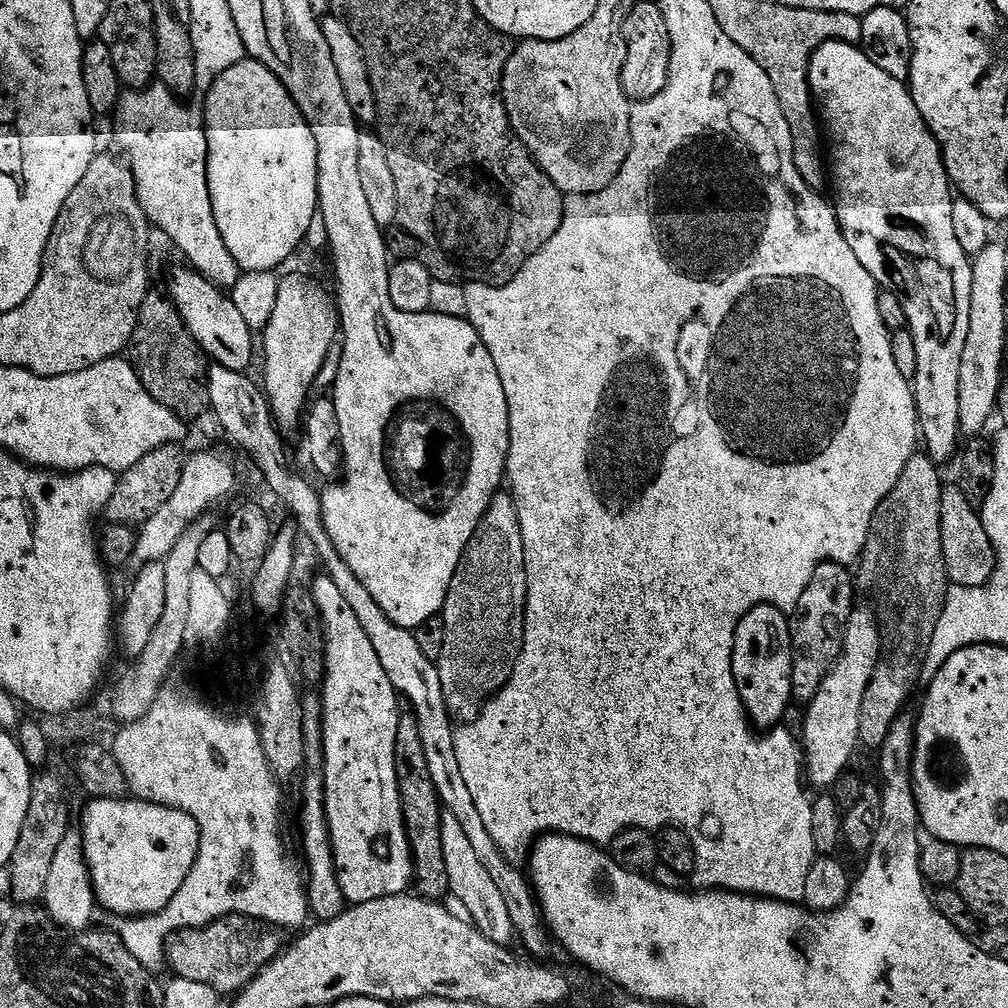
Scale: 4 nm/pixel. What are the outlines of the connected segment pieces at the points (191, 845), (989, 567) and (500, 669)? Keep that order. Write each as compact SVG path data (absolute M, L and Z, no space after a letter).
M89 799L84 808L84 853L92 875L92 889L101 909L113 912L116 918L155 916L182 890L182 882L194 870L200 845L198 822L180 808L151 804L145 800Z
M958 486L945 487L942 494L942 558L946 562L946 574L957 588L981 588L996 569L996 551L984 529L984 522L977 505L971 504Z
M501 490L490 502L482 522L478 522L478 530L470 538L462 558L458 562L458 570L450 582L450 590L446 594L444 603L443 617L446 626L446 638L442 642L442 654L435 660L435 666L442 682L442 694L448 707L448 711L456 722L467 722L475 719L480 714L481 708L496 695L500 689L506 686L508 679L512 677L512 671L516 668L516 663L520 657L520 652L524 648L524 607L528 601L528 579L526 578L526 562L524 561L524 547L522 546L522 526L518 522L518 510L516 503L513 502L511 495L507 491Z

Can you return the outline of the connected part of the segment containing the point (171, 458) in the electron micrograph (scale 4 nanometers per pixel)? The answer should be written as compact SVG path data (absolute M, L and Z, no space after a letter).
M166 442L163 447L148 453L132 470L119 473L116 481L116 489L104 511L107 523L139 526L156 513L158 506L166 506L166 502L170 502L170 494L174 494L175 487L182 480L186 452L183 452L181 448L178 444L169 444Z

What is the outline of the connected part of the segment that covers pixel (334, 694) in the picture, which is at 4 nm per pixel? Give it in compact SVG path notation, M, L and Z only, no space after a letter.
M320 574L313 584L310 584L310 591L314 602L320 611L320 620L324 624L324 678L322 681L322 723L324 725L324 805L326 806L326 818L328 819L328 829L332 839L332 849L334 850L334 862L336 863L336 873L338 882L342 886L342 894L349 905L361 904L362 902L374 902L378 898L387 896L403 896L413 887L414 877L412 875L412 851L410 842L406 834L404 825L404 811L400 801L400 791L398 790L398 774L394 766L394 746L398 738L398 722L402 711L401 701L398 699L396 687L386 678L386 670L382 670L382 663L378 660L378 654L374 652L370 638L366 636L366 631L362 630L362 623L358 622L358 617L351 610L350 604L346 602L345 596L338 590L330 577Z

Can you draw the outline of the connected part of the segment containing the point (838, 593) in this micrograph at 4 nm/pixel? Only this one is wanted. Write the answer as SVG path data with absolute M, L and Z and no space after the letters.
M825 560L819 564L814 570L814 578L810 578L810 586L802 590L802 598L789 617L793 651L792 694L797 703L811 703L829 669L840 656L843 630L855 607L856 592L858 593L858 588L854 583L853 573L845 565L836 564L833 560Z

